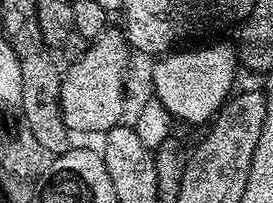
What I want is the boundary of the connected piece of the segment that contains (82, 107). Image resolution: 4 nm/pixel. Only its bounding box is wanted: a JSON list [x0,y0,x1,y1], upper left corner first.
[61,29,133,135]

